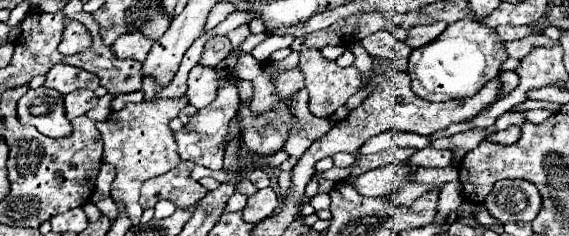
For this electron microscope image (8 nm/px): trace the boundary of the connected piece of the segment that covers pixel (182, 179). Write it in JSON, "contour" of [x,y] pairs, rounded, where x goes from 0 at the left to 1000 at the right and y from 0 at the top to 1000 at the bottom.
{"contour":[[[318,682],[304,725],[251,775],[244,843],[248,877],[272,877],[272,860],[283,843],[308,860],[311,886],[329,886],[343,869],[364,818],[364,801],[332,750],[339,708],[343,699],[336,682]]]}

